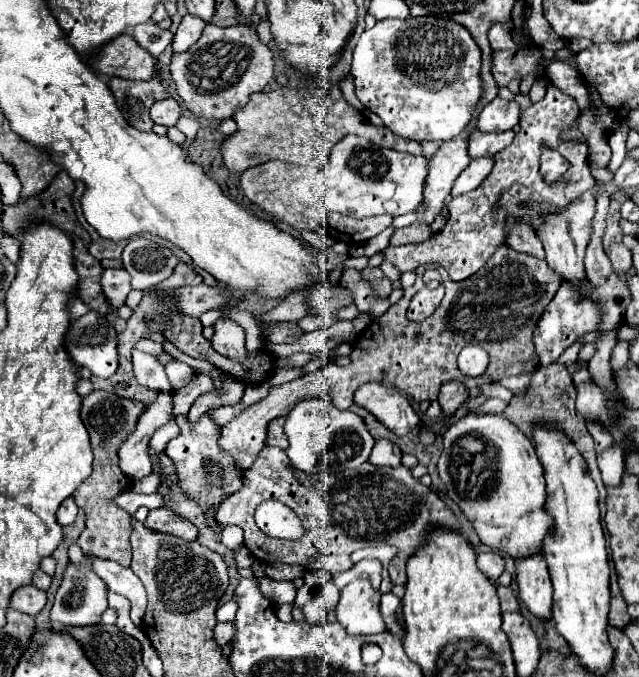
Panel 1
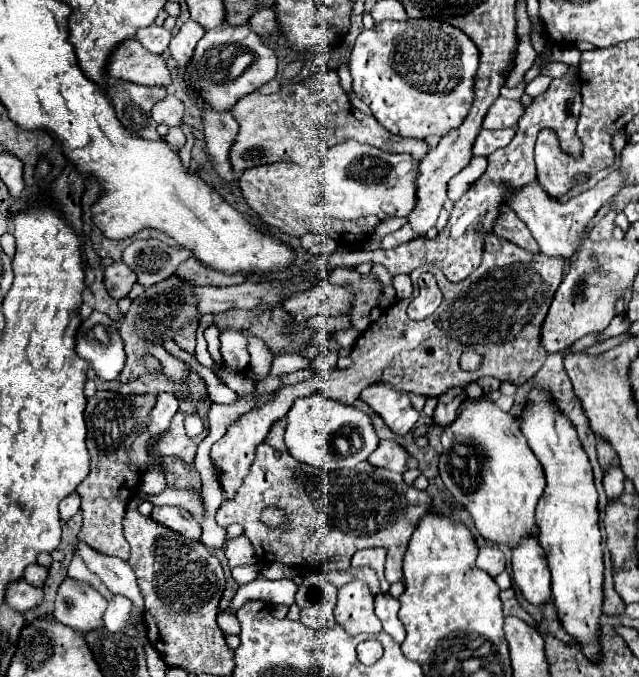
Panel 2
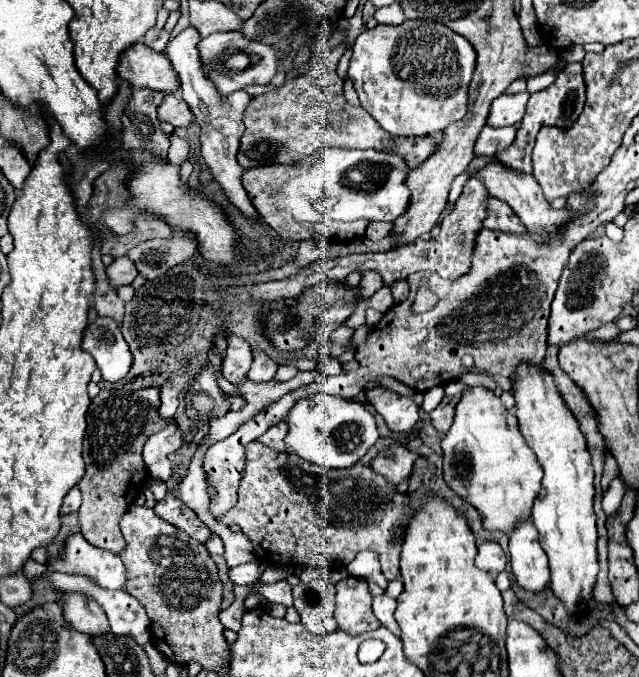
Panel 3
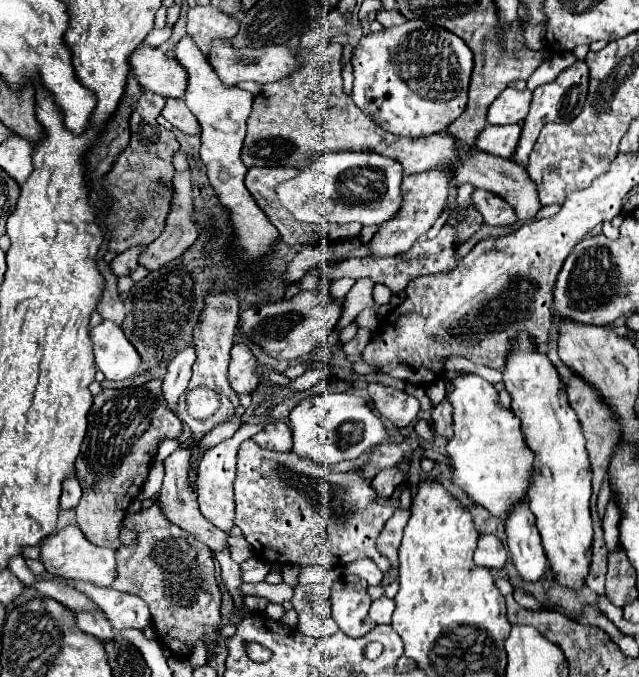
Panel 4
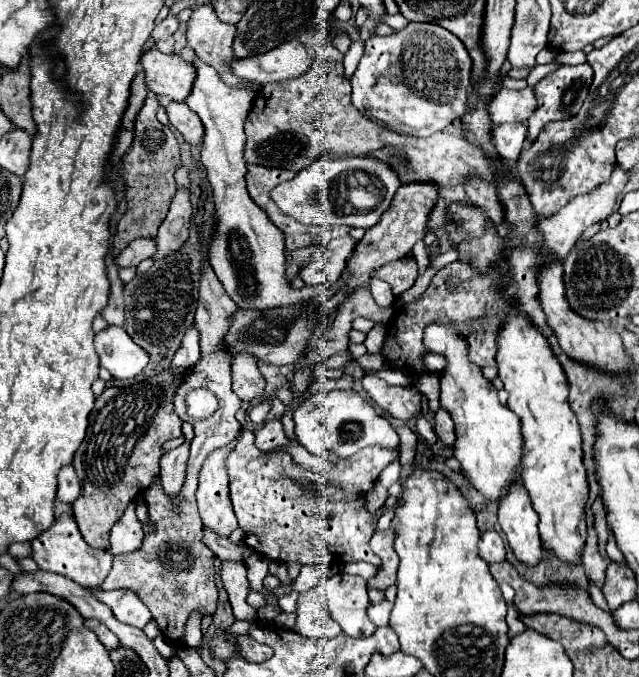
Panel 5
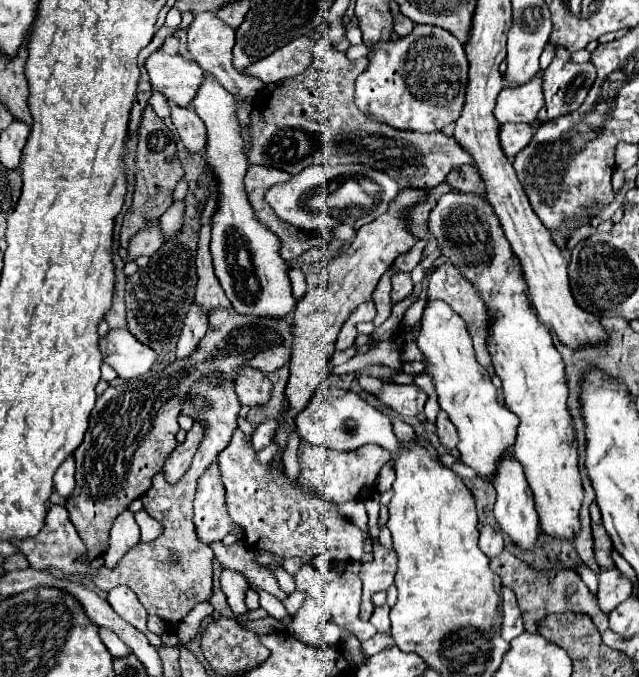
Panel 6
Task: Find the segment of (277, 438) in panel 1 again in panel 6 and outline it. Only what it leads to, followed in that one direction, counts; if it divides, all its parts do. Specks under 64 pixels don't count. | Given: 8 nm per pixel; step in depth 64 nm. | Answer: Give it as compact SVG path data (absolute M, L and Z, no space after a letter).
M266 420L266 422L258 424L258 428L254 430L254 444L252 444L252 448L254 448L256 452L258 452L258 450L262 450L264 446L272 444L276 426L278 426L278 424L276 424L276 420Z

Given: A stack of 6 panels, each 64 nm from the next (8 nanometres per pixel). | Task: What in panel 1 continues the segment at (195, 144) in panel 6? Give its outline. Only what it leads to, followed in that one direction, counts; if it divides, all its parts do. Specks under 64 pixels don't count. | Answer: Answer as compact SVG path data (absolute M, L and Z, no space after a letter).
M164 98L164 100L156 102L156 104L150 108L150 118L152 118L156 124L176 126L176 122L178 122L180 116L182 116L180 104L178 104L174 98Z

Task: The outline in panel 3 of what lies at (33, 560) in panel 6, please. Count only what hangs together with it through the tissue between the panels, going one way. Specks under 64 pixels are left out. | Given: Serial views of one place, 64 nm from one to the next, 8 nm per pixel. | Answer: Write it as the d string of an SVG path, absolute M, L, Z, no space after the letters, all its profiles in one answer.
M80 532L64 538L58 556L48 558L48 566L54 572L94 578L102 588L108 590L122 590L126 580L122 560L114 552L88 544Z

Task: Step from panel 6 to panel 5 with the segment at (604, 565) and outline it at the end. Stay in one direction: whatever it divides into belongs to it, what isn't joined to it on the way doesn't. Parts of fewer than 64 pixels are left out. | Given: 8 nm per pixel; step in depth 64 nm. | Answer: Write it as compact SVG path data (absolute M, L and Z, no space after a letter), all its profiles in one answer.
M598 498L594 504L592 504L592 510L594 510L594 528L596 528L596 534L598 534L598 552L608 560L606 556L606 542L608 542L608 526L606 526L606 518L604 518L604 506L602 506L602 500Z

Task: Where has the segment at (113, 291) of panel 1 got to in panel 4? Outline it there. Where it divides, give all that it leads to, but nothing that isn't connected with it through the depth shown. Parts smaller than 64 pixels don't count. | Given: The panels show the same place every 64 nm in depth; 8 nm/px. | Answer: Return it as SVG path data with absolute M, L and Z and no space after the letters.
M136 246L136 248L128 248L128 252L122 252L118 254L114 260L112 260L112 272L116 276L120 274L132 274L138 266L138 258L140 258L140 252L144 252L144 246Z

